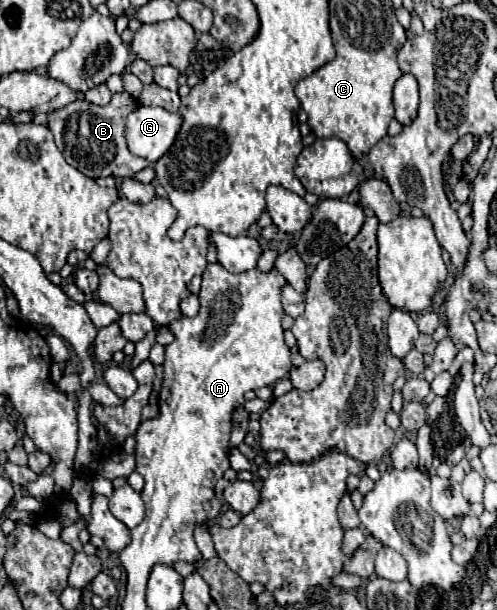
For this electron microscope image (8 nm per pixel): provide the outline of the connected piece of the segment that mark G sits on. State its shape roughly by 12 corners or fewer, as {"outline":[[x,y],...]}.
{"outline":[[140,105],[126,117],[128,149],[156,163],[180,113]]}

